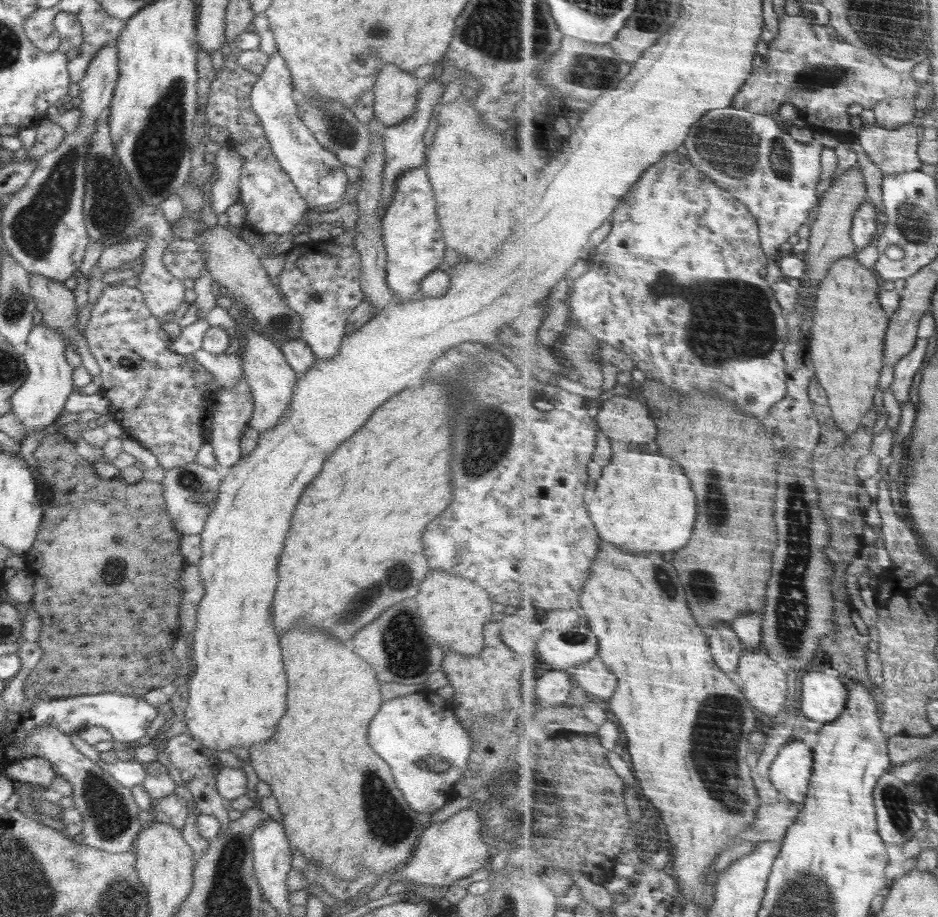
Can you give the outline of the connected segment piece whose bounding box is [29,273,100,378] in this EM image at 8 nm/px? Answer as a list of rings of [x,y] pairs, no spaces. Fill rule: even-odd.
[[[29,273],[29,285],[34,297],[35,308],[40,310],[47,327],[56,329],[62,336],[66,346],[72,347],[82,357],[82,366],[91,374],[92,378],[100,374],[100,365],[92,356],[87,338],[79,332],[77,327],[78,310],[75,303],[75,294],[61,282],[56,282],[45,276]]]

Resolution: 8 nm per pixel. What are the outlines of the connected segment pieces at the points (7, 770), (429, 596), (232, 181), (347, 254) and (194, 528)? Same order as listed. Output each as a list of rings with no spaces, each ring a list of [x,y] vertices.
[[[42,757],[24,758],[22,762],[14,762],[4,767],[3,773],[16,785],[32,784],[44,788],[48,788],[57,775],[50,761]]]
[[[430,570],[428,578],[420,584],[416,602],[428,636],[443,650],[450,649],[465,657],[483,650],[483,626],[500,613],[480,586],[446,571]]]
[[[223,145],[215,155],[215,173],[217,180],[214,182],[214,192],[210,196],[212,208],[216,214],[227,211],[229,206],[239,202],[239,182],[243,158],[239,152],[233,148]]]
[[[313,241],[307,244],[295,244],[285,255],[282,272],[278,275],[276,286],[281,296],[296,314],[301,316],[301,339],[312,349],[318,359],[330,360],[336,356],[343,336],[346,333],[347,318],[363,300],[359,283],[361,278],[361,258],[352,246],[336,245],[331,241]]]
[[[196,462],[166,470],[161,482],[165,505],[170,513],[173,528],[180,538],[200,535],[206,526],[206,519],[216,506],[221,477],[216,469],[204,468]]]

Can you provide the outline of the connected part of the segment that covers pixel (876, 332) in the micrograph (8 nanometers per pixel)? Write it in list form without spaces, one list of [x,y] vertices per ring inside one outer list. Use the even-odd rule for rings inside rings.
[[[855,256],[844,257],[828,271],[829,275],[819,288],[817,298],[815,325],[811,339],[817,377],[829,394],[833,416],[839,428],[850,436],[860,428],[866,414],[872,410],[872,406],[875,406],[874,398],[879,389],[882,370],[887,366],[885,363],[886,336],[888,336],[888,326],[891,326],[892,317],[884,310],[884,305],[880,302],[880,294],[876,294],[880,292],[877,273],[874,268],[863,266]]]

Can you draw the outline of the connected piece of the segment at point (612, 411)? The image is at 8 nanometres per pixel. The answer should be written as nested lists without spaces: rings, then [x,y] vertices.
[[[633,395],[615,396],[604,403],[598,422],[608,437],[622,444],[623,450],[644,448],[659,436],[648,403],[639,402]]]

